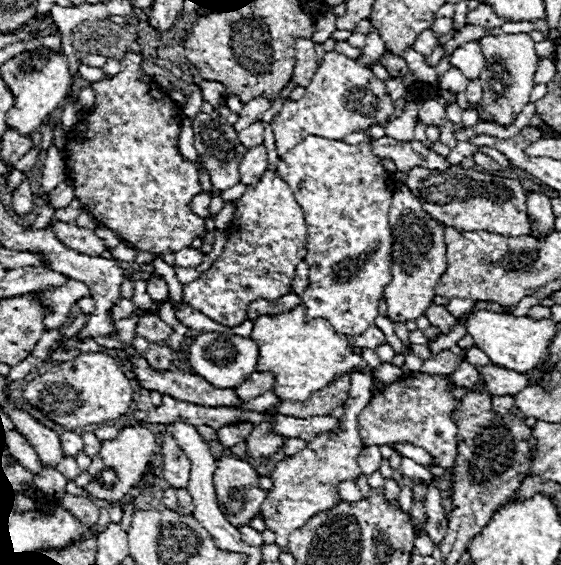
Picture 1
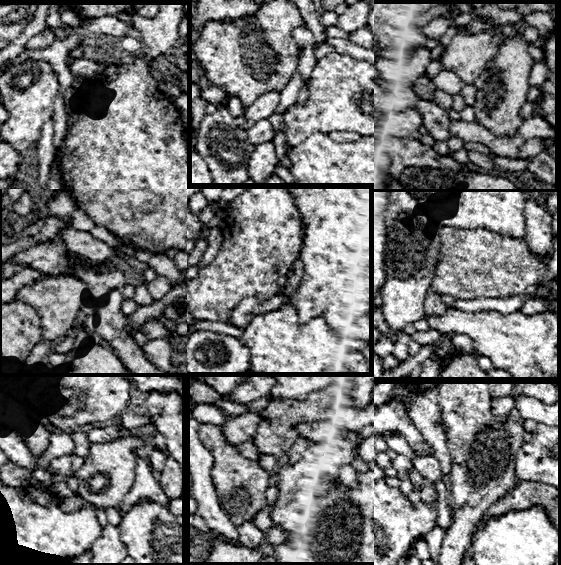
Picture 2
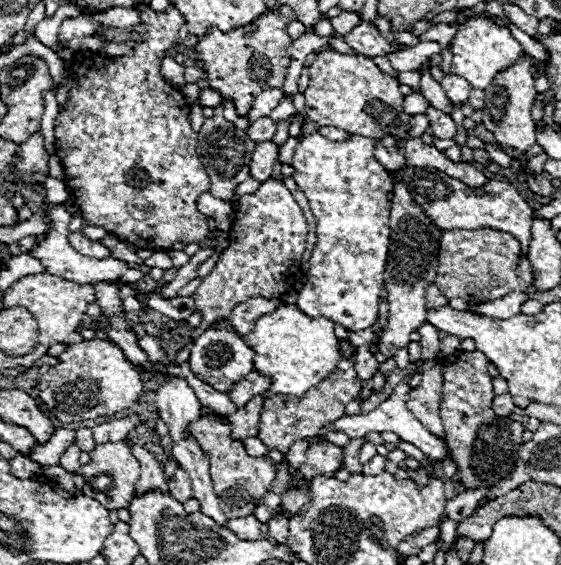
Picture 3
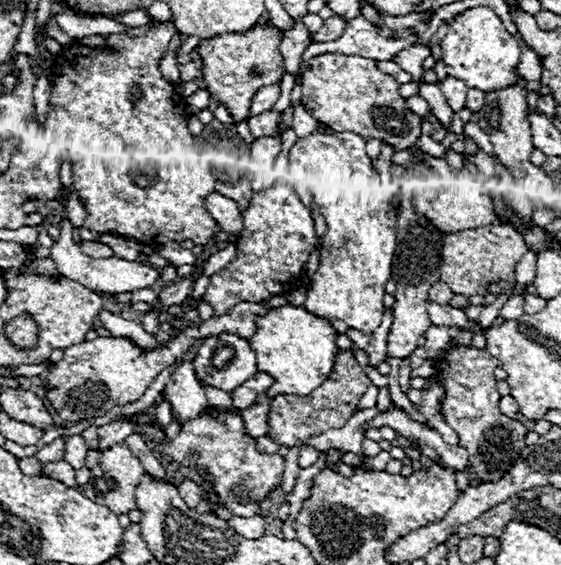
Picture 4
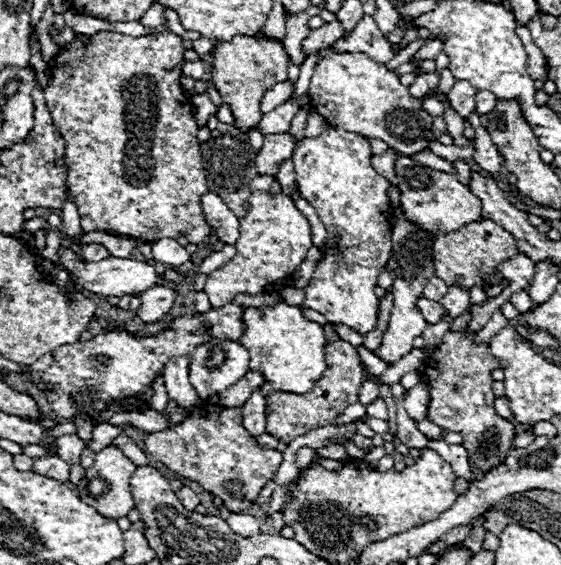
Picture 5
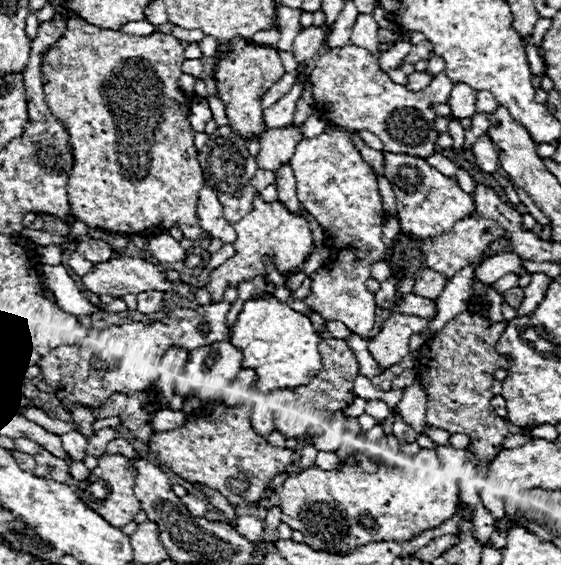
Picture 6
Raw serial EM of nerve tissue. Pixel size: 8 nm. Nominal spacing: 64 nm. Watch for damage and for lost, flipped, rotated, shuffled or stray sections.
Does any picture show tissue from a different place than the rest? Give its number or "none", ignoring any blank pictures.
none

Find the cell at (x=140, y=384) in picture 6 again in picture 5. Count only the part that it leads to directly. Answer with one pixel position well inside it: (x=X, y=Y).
(x=85, y=376)

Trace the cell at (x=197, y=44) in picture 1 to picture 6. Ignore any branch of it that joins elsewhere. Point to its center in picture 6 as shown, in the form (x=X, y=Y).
(x=243, y=72)

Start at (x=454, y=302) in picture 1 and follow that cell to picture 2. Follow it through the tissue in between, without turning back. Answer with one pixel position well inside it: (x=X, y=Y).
(x=512, y=305)

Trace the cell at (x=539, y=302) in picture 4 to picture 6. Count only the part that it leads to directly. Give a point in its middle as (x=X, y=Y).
(x=514, y=298)

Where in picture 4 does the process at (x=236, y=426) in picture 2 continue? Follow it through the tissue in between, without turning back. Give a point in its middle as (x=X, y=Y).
(x=256, y=419)

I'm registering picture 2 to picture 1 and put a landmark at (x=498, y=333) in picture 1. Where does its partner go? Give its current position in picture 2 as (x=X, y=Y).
(x=495, y=331)

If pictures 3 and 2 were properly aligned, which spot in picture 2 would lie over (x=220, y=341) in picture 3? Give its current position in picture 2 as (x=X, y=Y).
(x=214, y=341)

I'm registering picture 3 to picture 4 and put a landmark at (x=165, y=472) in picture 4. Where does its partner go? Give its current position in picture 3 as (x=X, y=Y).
(x=159, y=471)

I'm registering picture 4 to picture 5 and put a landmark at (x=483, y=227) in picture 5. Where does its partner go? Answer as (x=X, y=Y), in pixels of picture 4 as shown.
(x=489, y=228)

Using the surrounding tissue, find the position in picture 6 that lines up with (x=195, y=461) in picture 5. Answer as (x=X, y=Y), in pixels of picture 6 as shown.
(x=199, y=462)

